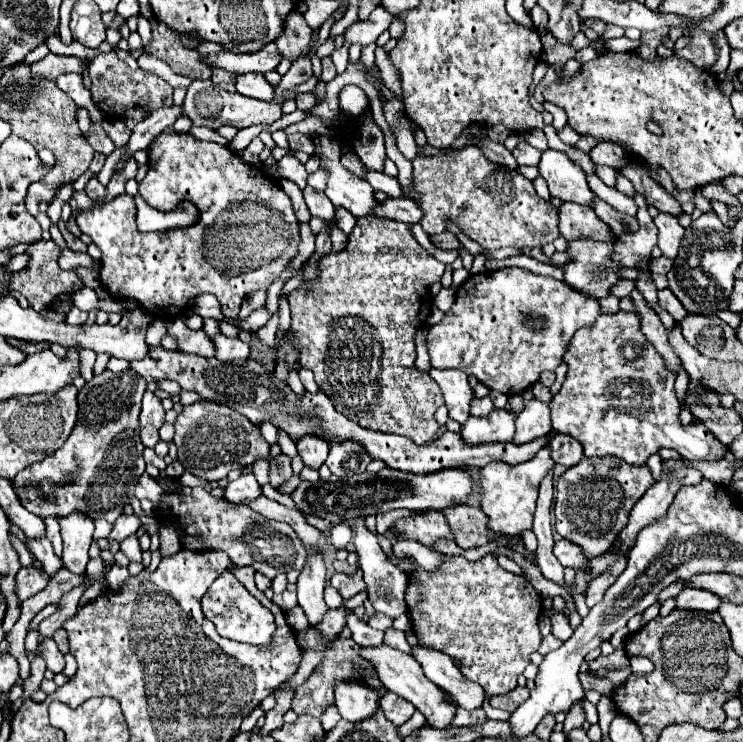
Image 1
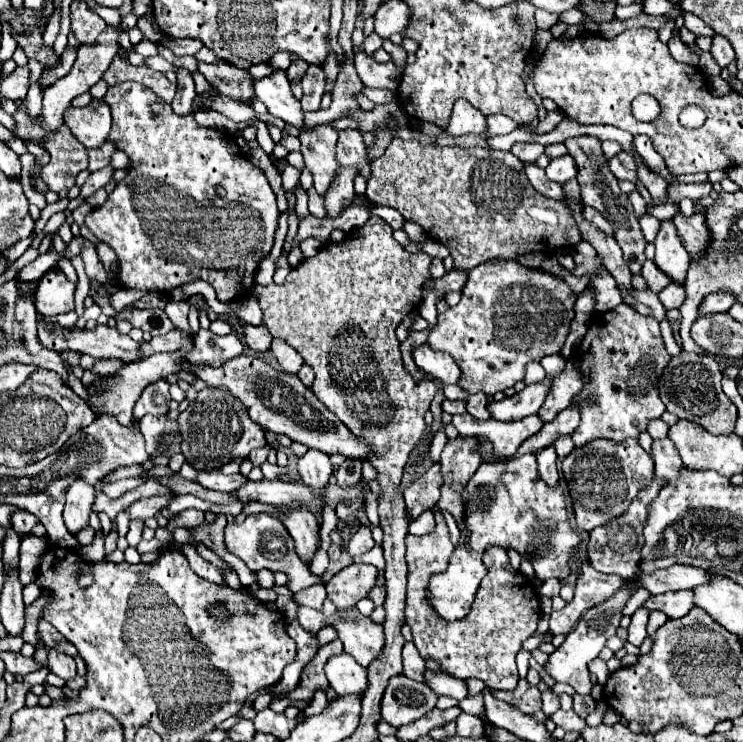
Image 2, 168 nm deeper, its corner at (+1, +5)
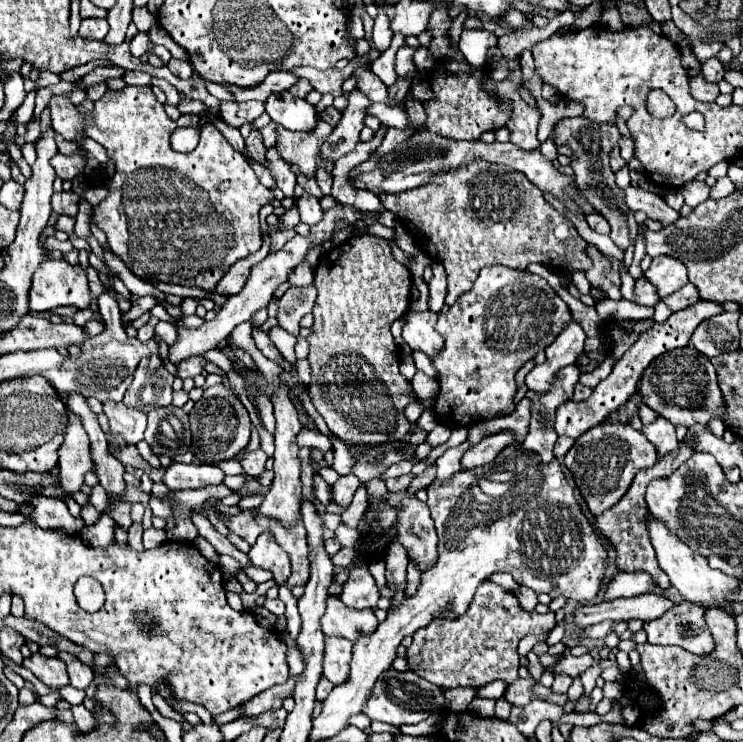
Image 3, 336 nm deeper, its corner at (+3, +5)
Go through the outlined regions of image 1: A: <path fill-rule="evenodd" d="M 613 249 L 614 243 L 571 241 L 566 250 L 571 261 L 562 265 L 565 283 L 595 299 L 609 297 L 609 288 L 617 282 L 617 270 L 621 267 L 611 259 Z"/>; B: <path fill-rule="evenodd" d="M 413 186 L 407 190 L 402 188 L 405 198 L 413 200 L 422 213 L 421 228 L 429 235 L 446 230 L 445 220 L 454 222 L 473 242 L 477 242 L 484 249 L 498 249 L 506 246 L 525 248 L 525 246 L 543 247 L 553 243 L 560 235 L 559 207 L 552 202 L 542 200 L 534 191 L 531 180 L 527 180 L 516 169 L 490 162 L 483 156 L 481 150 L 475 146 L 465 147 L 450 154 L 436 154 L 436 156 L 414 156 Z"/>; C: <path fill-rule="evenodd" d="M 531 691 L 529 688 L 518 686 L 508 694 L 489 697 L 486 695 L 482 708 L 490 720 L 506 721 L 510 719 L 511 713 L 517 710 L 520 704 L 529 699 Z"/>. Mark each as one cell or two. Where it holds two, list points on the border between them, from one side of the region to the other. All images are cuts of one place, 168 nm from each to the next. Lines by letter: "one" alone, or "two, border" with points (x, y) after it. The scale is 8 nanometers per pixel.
A: one
B: one
C: two, border (490, 697), (488, 701), (491, 706), (505, 709), (510, 713)

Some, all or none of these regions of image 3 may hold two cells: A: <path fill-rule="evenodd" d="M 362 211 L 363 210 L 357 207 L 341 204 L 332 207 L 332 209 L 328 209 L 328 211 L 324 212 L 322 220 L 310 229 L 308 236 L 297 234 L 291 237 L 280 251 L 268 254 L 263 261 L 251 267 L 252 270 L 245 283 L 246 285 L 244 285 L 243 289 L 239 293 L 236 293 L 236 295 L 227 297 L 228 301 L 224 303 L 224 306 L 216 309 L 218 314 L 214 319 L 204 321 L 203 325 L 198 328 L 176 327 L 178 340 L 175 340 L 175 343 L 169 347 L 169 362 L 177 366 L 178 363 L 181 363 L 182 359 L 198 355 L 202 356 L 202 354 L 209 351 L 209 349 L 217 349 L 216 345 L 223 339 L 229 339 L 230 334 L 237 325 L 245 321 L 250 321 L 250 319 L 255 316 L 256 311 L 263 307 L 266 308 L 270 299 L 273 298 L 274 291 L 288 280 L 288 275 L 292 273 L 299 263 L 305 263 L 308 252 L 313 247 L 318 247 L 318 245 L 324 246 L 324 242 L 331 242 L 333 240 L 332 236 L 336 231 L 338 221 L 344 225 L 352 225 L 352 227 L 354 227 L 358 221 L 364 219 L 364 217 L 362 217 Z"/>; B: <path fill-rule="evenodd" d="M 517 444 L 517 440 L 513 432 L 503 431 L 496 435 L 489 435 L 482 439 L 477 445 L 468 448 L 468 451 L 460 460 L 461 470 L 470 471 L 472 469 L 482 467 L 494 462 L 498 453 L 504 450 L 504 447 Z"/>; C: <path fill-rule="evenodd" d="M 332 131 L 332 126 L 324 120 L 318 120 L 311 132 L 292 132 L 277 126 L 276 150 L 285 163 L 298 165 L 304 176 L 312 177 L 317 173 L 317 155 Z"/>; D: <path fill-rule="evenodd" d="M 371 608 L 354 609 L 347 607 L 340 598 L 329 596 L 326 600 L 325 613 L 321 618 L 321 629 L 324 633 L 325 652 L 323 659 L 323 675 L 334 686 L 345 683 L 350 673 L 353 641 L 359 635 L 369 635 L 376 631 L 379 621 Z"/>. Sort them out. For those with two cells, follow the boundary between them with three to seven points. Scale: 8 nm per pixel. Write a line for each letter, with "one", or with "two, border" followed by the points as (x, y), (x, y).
A: one
B: one
C: one
D: two, border (325, 636), (339, 635), (348, 638), (352, 642)

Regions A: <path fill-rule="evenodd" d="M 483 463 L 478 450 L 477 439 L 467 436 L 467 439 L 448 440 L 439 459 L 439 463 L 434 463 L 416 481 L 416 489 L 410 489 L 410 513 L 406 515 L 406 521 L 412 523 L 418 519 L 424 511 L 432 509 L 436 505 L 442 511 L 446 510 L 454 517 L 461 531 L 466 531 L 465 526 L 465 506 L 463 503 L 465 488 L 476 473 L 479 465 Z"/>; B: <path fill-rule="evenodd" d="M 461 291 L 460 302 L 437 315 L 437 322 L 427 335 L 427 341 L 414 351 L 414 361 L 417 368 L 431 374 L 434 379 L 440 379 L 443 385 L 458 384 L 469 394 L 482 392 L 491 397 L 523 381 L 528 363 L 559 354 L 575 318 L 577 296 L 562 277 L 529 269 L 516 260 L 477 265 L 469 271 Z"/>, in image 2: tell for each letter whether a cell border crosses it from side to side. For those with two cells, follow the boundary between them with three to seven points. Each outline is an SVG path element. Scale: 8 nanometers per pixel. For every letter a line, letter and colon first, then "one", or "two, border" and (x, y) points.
A: two, border (439, 462), (441, 485), (436, 504)
B: two, border (425, 344), (434, 350), (446, 353), (455, 362), (460, 369), (458, 383)

